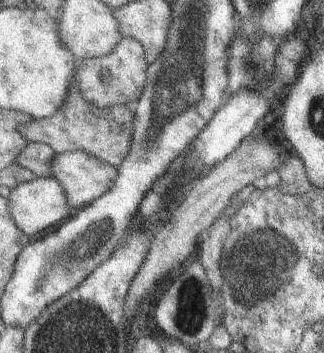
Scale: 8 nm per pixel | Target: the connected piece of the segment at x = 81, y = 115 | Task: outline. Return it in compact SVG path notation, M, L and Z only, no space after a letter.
M71 84L62 106L54 114L33 118L29 123L23 122L16 131L24 140L48 145L56 154L79 150L116 168L128 154L133 120L134 114L124 104L98 108L85 101L76 86Z

